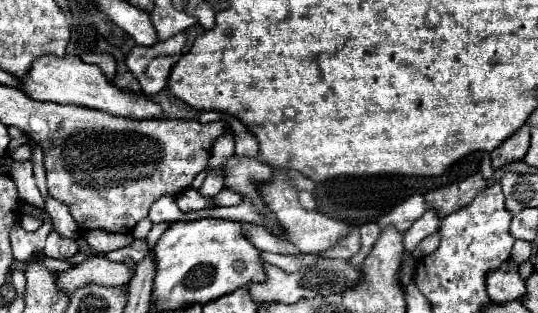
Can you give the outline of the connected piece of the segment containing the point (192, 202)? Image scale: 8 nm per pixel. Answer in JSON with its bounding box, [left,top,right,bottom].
[176,188,214,212]

